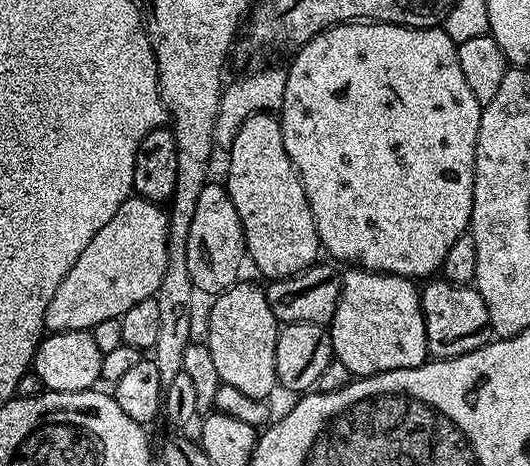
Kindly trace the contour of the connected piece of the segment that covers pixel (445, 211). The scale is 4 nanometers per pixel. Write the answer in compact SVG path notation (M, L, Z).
M345 23L342 25L333 25L331 29L324 29L317 37L311 37L305 45L299 46L295 50L296 58L292 61L292 66L287 66L286 72L286 95L282 107L278 110L280 126L282 127L282 143L286 143L286 155L290 155L290 163L298 171L302 179L302 187L306 191L306 199L310 203L310 211L314 215L314 227L318 231L318 239L325 254L329 253L336 261L348 261L349 266L359 267L361 269L370 269L374 273L389 273L409 279L428 279L433 276L432 273L443 266L446 259L446 251L454 247L455 240L459 239L463 233L469 232L472 219L472 196L474 195L474 171L476 170L476 140L478 139L478 127L480 126L480 110L482 103L474 99L474 91L470 91L465 77L462 76L462 67L458 63L458 51L456 42L446 35L443 28L433 27L430 29L409 29L407 25L386 25L383 23Z

